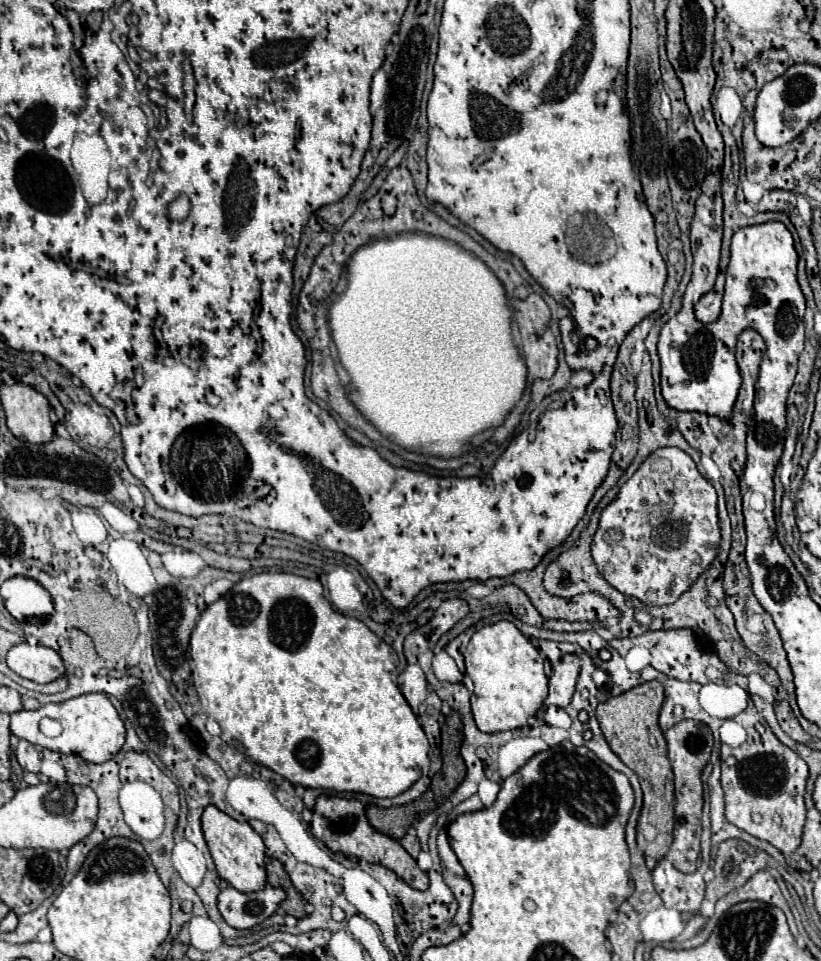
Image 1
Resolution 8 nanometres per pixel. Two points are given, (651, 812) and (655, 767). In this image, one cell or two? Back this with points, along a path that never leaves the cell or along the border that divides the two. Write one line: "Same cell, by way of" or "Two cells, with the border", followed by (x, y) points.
Same cell, by way of (658, 791)

